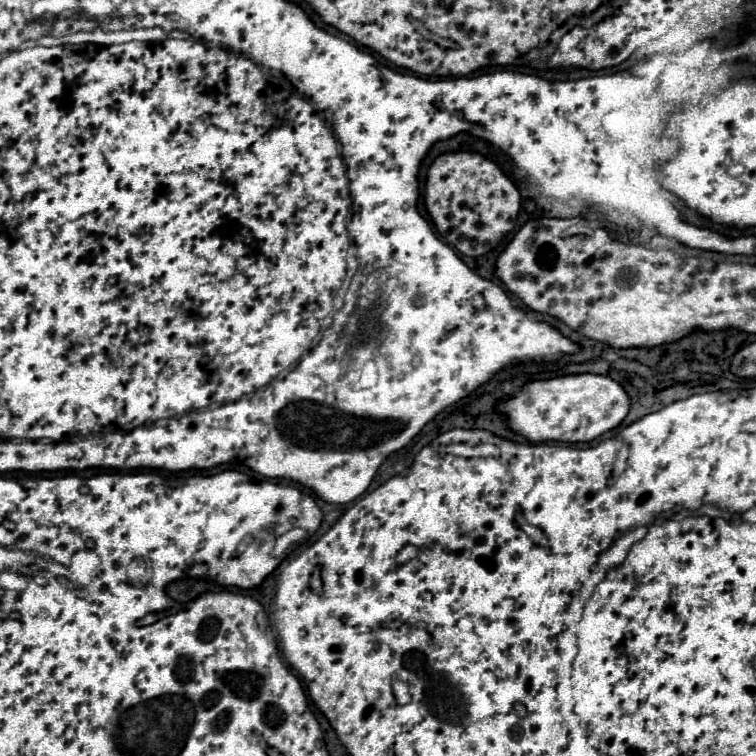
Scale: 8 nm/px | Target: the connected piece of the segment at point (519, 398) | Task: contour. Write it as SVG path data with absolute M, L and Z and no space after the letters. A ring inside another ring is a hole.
M568 375L548 381L532 381L512 399L500 401L498 411L508 415L508 425L528 441L588 443L618 427L628 415L630 399L620 383L604 375Z

